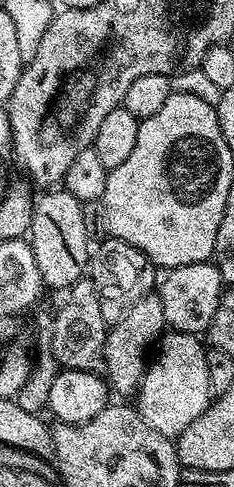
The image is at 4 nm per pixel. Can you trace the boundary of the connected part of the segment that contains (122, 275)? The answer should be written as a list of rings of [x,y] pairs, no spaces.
[[[105,236],[96,243],[92,251],[87,277],[95,284],[95,296],[99,296],[99,309],[103,311],[103,320],[112,324],[127,316],[127,311],[131,309],[131,304],[135,304],[135,300],[143,300],[143,296],[154,293],[159,274],[153,261],[143,252],[139,252],[135,244]]]

